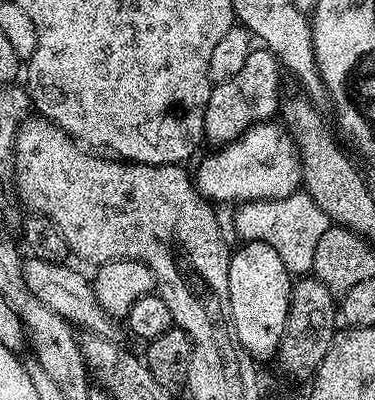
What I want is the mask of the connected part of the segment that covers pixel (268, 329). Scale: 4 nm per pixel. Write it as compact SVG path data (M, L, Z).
M243 241L239 245L239 250L235 249L230 255L230 267L228 268L228 296L230 297L230 311L232 312L232 324L236 328L236 336L240 344L249 353L251 358L261 360L261 358L273 359L278 352L278 345L284 336L284 320L288 320L288 304L290 303L290 291L292 289L292 275L288 268L284 266L280 256L276 254L275 248L270 248L266 243Z

